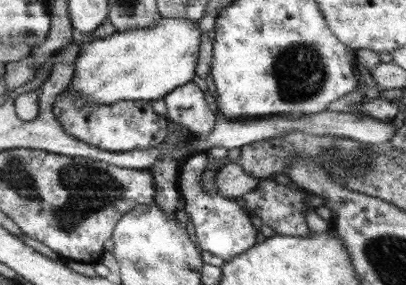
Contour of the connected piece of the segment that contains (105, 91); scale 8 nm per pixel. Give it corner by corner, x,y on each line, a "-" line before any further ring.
162,18
160,22
149,28
128,30
122,33
116,31
110,37
89,41
80,46
78,57
74,61
75,72
66,91
96,105
112,105
122,100
153,102
156,99
164,99
167,93
176,87
192,82
192,79
196,77
195,67
202,43
201,35
202,30
194,20

